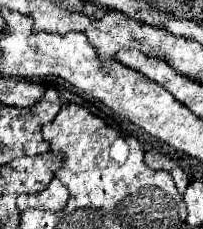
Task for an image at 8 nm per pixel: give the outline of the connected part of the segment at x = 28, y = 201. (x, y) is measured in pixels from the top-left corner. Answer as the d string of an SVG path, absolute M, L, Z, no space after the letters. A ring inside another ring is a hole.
M53 179L43 193L37 195L19 195L17 197L17 211L25 209L49 209L61 211L67 205L67 189L59 179Z

